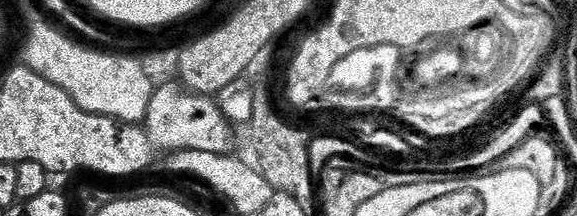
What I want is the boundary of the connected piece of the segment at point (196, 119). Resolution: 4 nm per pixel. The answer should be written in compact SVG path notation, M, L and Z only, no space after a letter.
M165 84L162 88L160 85L154 91L143 121L144 132L153 136L157 144L165 144L165 148L172 148L174 152L207 150L207 154L228 153L234 129L219 110L216 99L213 96L203 96L199 92L182 90L174 84Z

